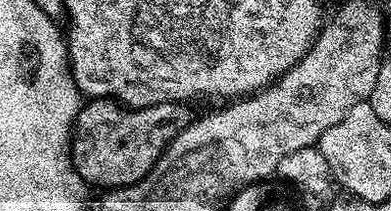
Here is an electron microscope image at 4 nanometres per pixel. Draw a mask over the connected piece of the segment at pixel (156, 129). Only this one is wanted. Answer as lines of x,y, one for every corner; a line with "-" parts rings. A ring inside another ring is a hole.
92,98
74,122
70,156
91,187
117,188
136,184
160,160
166,145
192,121
191,107
180,102
128,107
113,98

